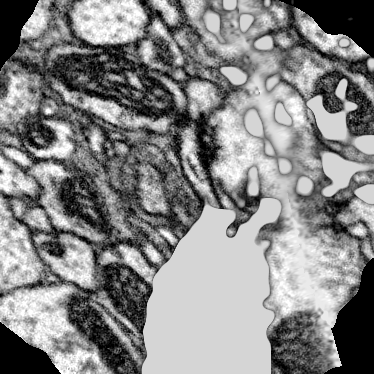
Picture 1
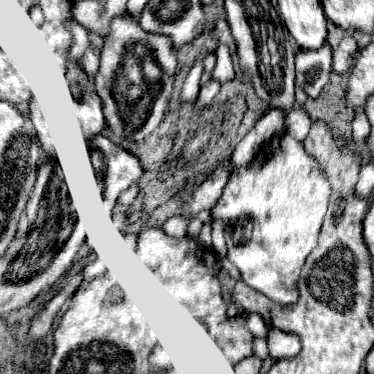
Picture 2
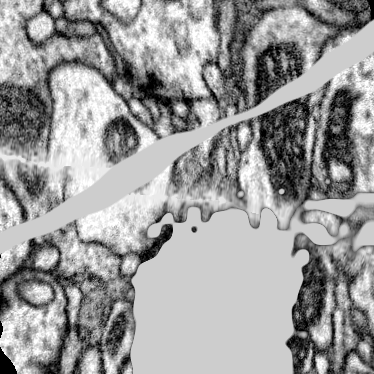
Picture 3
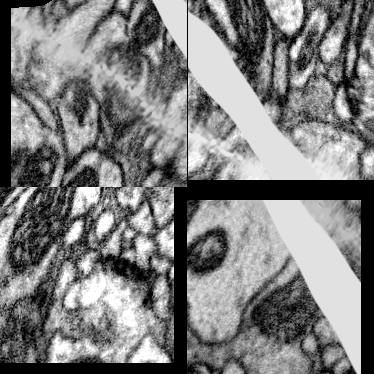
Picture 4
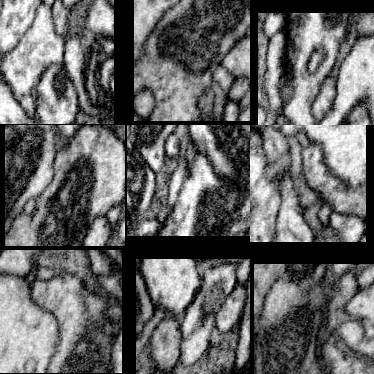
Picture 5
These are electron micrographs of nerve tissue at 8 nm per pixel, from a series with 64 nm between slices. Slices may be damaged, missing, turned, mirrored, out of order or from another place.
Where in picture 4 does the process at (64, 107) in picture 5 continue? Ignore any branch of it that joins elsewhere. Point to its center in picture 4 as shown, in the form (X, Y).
(79, 115)

